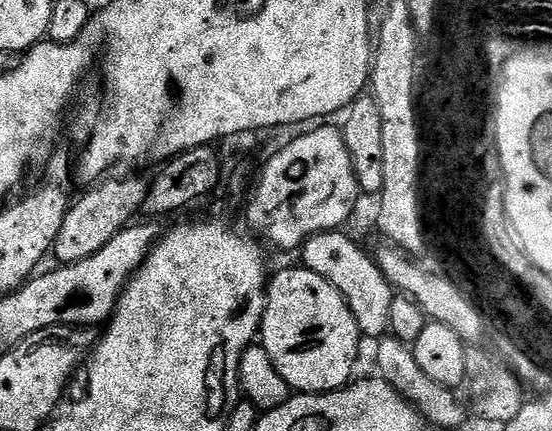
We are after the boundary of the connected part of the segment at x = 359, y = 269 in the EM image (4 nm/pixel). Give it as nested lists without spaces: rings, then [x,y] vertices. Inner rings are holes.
[[[328,230],[322,234],[311,236],[299,251],[300,265],[306,270],[315,272],[315,276],[323,276],[351,308],[358,328],[366,339],[380,340],[390,333],[391,304],[395,297],[393,286],[377,267],[377,259],[372,253],[357,247],[353,238],[348,238],[341,230]]]

